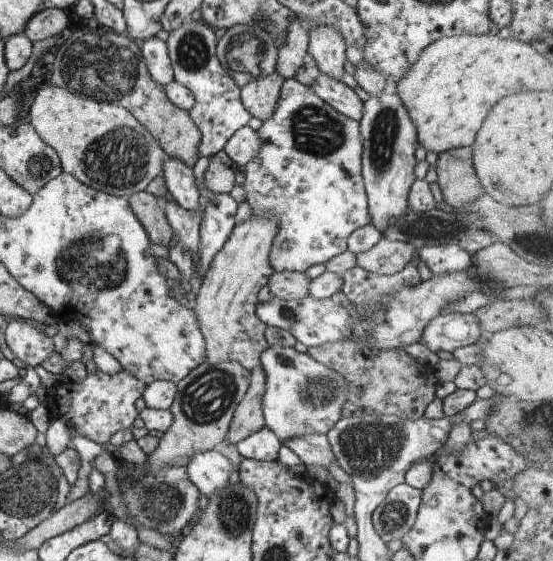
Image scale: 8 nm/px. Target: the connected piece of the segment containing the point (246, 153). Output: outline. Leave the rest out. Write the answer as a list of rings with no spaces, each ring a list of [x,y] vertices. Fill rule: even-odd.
[[[245,125],[227,141],[224,151],[238,169],[243,169],[249,161],[257,157],[261,141],[257,132]]]

